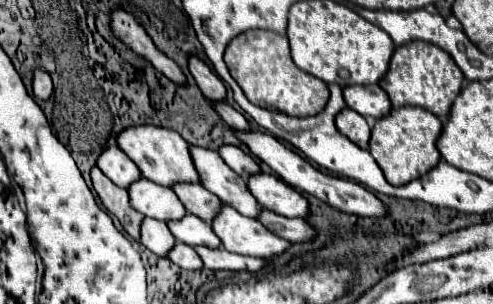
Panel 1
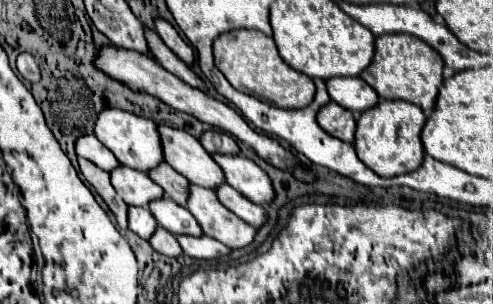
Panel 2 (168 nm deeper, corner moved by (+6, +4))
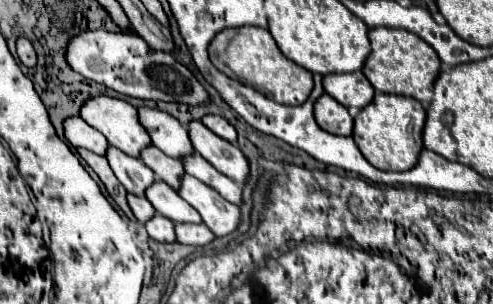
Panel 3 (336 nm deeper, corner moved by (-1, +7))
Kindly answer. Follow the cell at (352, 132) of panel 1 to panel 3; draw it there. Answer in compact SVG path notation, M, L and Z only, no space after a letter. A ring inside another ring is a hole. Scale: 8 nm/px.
M323 94L315 102L315 120L329 134L339 134L339 136L351 136L353 134L351 114L347 112L345 106L341 106L337 100L333 100L327 94Z

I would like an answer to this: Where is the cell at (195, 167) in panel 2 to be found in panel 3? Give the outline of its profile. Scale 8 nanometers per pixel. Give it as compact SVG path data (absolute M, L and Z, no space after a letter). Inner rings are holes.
M139 106L137 112L139 112L139 122L149 132L151 144L157 146L161 152L165 152L171 158L179 158L179 156L187 156L187 152L195 152L191 150L187 128L181 126L179 120L175 120L167 112L147 106Z

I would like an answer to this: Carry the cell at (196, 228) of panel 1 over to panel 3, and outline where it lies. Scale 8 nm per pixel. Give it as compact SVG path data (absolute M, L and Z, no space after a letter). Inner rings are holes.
M155 180L145 196L161 216L173 222L201 222L201 216L163 180Z

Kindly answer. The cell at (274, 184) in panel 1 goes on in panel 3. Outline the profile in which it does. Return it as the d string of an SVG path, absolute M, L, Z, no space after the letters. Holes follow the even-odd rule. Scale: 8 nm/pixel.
M197 120L189 122L187 130L189 130L191 146L195 148L197 154L207 158L207 162L211 162L221 174L229 176L231 180L239 184L247 180L249 162L235 144L215 136L209 128L203 126L203 122L197 122Z

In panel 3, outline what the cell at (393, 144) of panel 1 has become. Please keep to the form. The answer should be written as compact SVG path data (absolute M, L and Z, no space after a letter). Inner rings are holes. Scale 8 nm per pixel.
M375 94L371 104L367 104L357 116L353 126L353 140L365 160L379 170L403 172L417 164L419 152L423 150L423 126L425 126L425 108L407 96L397 94Z

